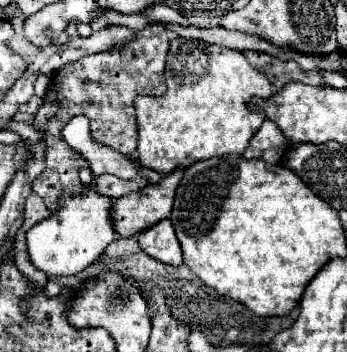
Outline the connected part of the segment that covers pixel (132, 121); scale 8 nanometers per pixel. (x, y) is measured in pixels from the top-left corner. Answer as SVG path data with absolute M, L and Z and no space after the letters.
M148 23L144 29L134 31L134 37L128 39L120 49L102 51L96 55L86 55L74 63L66 63L52 75L52 81L62 81L62 87L56 89L56 115L98 115L98 139L100 143L108 143L108 147L126 153L136 149L136 113L134 113L134 97L138 95L164 95L166 81L164 81L164 65L170 41L166 35L166 27L160 23Z

